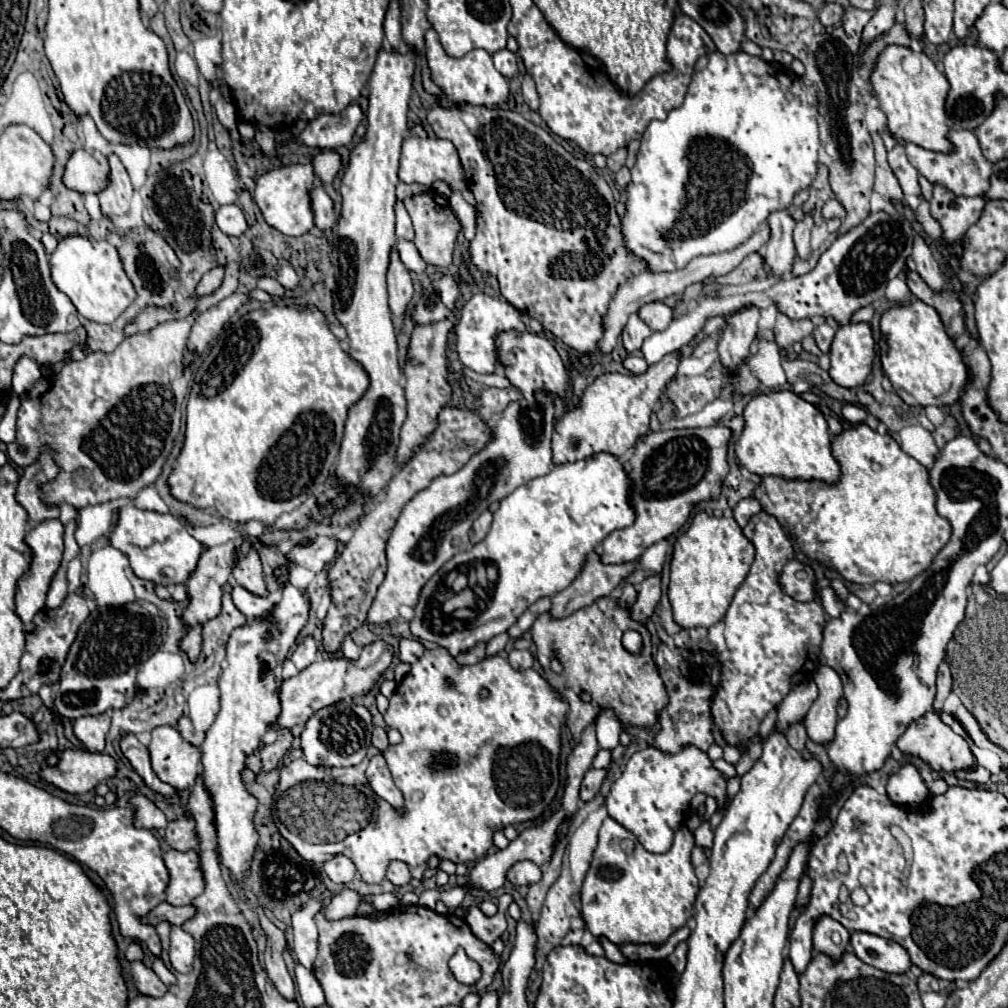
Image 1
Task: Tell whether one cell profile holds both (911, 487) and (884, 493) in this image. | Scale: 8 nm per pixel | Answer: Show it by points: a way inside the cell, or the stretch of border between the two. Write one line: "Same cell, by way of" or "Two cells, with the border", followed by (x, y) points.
Same cell, by way of (901, 496)

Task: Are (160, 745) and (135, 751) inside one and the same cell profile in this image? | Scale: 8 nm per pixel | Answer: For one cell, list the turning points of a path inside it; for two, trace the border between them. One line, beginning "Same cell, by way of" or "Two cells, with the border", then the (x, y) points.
Two cells, with the border (146, 743), (149, 749), (149, 756), (151, 757), (151, 766), (158, 779), (175, 787), (179, 792)

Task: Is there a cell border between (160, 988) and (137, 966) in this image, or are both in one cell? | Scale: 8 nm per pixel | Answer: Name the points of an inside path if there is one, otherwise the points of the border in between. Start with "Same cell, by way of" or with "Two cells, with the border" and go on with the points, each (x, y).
Same cell, by way of (148, 976)

